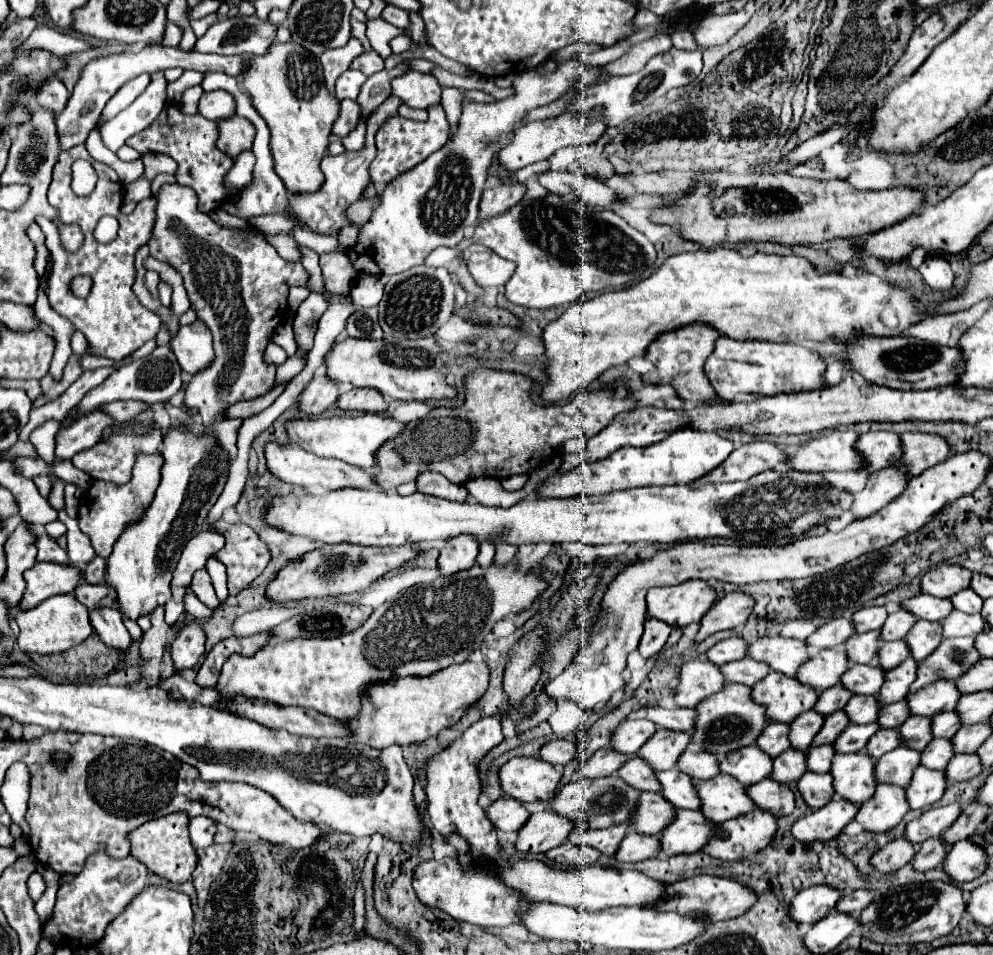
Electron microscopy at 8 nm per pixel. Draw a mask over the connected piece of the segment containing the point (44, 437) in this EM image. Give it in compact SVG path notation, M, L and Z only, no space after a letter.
M49 420L31 434L31 444L37 448L37 454L49 464L53 460L53 448L55 448L55 434L61 428L57 420Z

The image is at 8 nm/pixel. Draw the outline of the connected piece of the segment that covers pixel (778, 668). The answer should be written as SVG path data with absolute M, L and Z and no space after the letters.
M765 636L749 644L749 656L753 660L769 664L775 672L795 676L797 668L809 658L809 646L805 640L785 636Z

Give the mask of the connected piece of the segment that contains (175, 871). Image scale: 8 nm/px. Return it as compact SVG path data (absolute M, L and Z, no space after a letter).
M177 812L177 814L169 814L169 816L141 824L129 834L129 842L131 842L129 854L137 856L137 860L141 860L141 864L145 864L151 874L157 874L173 884L187 882L197 864L197 856L187 832L187 820L189 818L183 812Z

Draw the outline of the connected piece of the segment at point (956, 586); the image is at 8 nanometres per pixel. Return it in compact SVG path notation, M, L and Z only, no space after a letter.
M941 564L931 568L923 578L921 578L921 592L931 594L937 598L949 598L965 588L969 588L971 572L967 568L961 568L959 564Z

